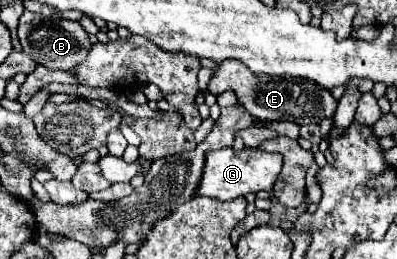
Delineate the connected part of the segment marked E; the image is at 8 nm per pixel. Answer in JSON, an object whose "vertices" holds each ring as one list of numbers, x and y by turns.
{"vertices":[[222,60,218,62,218,68,212,74,212,80,208,84,208,92,218,96,226,90,232,90,238,96,238,102,242,108,250,114,256,116,258,120,292,120,302,124,320,124,322,118,334,116,334,110,338,106,336,98,320,88,318,84,312,84,308,80,300,80,294,76,268,76,268,74,254,74,252,70,244,68,244,64,236,60]]}

